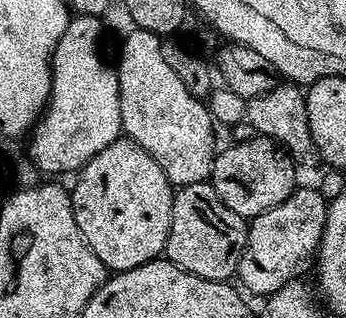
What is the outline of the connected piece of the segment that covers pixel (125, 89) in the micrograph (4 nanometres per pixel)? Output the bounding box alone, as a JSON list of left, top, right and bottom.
[116,29,216,187]

